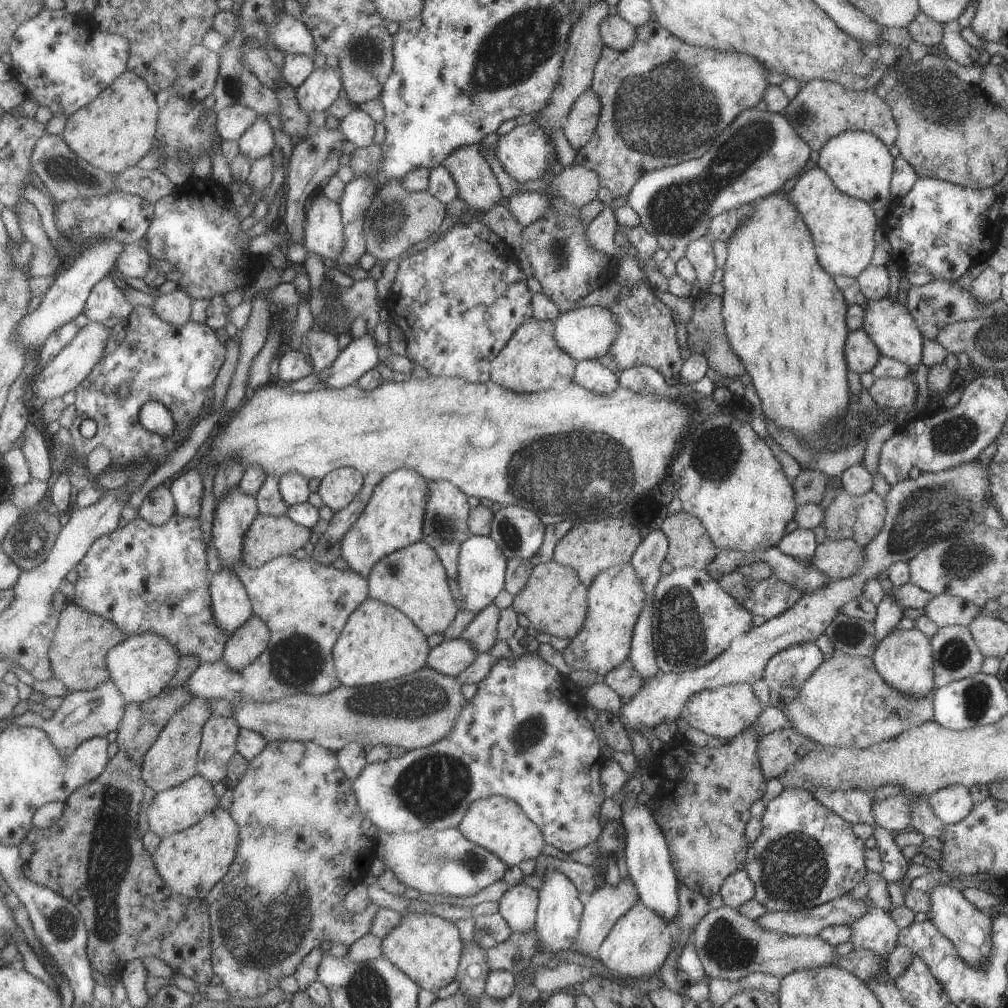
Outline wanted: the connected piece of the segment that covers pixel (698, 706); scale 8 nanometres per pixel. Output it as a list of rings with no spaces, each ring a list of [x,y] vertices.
[[[747,683],[728,684],[714,689],[703,689],[685,699],[678,718],[683,718],[691,728],[701,730],[707,736],[722,740],[732,739],[737,733],[752,726],[763,705],[753,695]]]

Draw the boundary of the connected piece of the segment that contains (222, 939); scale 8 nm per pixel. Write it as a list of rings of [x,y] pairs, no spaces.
[[[275,741],[265,745],[253,760],[248,762],[243,777],[232,789],[232,803],[228,813],[237,825],[238,845],[236,854],[231,861],[227,874],[218,880],[211,890],[206,894],[206,907],[210,920],[210,940],[211,940],[211,962],[212,971],[220,978],[221,984],[226,988],[230,997],[237,996],[256,996],[261,992],[271,990],[278,986],[278,980],[289,976],[297,970],[302,958],[308,955],[313,948],[317,948],[328,941],[331,945],[343,944],[343,946],[352,945],[358,938],[369,933],[369,927],[373,920],[373,915],[378,909],[374,903],[367,905],[367,908],[360,913],[349,912],[342,907],[345,895],[361,882],[361,879],[369,869],[370,862],[375,858],[376,844],[373,836],[361,834],[361,820],[364,820],[361,809],[356,803],[356,796],[352,789],[350,780],[339,766],[336,752],[316,745],[311,741]]]

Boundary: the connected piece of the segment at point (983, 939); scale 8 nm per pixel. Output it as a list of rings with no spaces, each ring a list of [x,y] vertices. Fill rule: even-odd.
[[[935,885],[927,893],[930,898],[929,921],[934,924],[943,936],[953,943],[961,960],[965,961],[971,968],[981,967],[988,956],[992,945],[992,922],[991,917],[979,911],[973,904],[969,903],[961,891],[945,885]]]

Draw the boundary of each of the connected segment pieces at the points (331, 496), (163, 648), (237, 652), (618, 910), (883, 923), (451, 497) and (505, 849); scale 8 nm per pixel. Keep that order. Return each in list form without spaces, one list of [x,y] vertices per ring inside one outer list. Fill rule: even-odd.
[[[341,467],[323,476],[316,492],[323,505],[332,511],[338,511],[345,508],[357,492],[360,492],[363,481],[364,475],[358,470]]]
[[[145,633],[128,637],[125,636],[119,644],[111,647],[106,652],[104,663],[108,672],[108,680],[113,681],[115,688],[121,693],[126,704],[139,704],[140,702],[156,697],[168,686],[168,682],[172,679],[173,674],[175,674],[180,657],[169,641],[166,641],[159,635]]]
[[[251,615],[233,630],[222,650],[222,661],[228,669],[240,671],[251,664],[265,650],[270,632],[265,623]]]
[[[627,876],[621,879],[616,885],[603,885],[595,889],[583,901],[583,908],[580,918],[580,925],[576,936],[576,952],[580,954],[592,954],[595,956],[603,939],[607,936],[610,928],[617,922],[620,916],[623,916],[638,900],[637,891],[633,881]]]
[[[868,903],[868,911],[847,926],[850,930],[849,941],[855,949],[869,949],[885,958],[898,945],[899,929],[886,911]]]
[[[449,481],[427,482],[427,498],[422,522],[422,541],[427,546],[430,546],[433,550],[438,547],[438,544],[444,542],[455,543],[459,546],[464,540],[467,540],[467,537],[472,535],[467,528],[468,512],[470,511],[467,497]]]
[[[491,795],[472,802],[457,828],[469,842],[498,856],[507,868],[517,866],[522,860],[536,860],[546,844],[540,828],[527,818],[518,804],[501,795]]]

